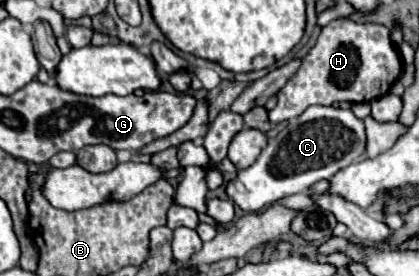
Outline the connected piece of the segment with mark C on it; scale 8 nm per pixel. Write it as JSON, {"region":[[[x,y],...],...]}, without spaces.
{"region":[[[310,105],[300,117],[290,119],[288,125],[268,141],[254,165],[238,171],[236,179],[226,183],[226,193],[244,211],[260,211],[282,197],[304,193],[316,181],[330,179],[340,167],[362,159],[364,153],[366,131],[362,119],[350,109]]]}

